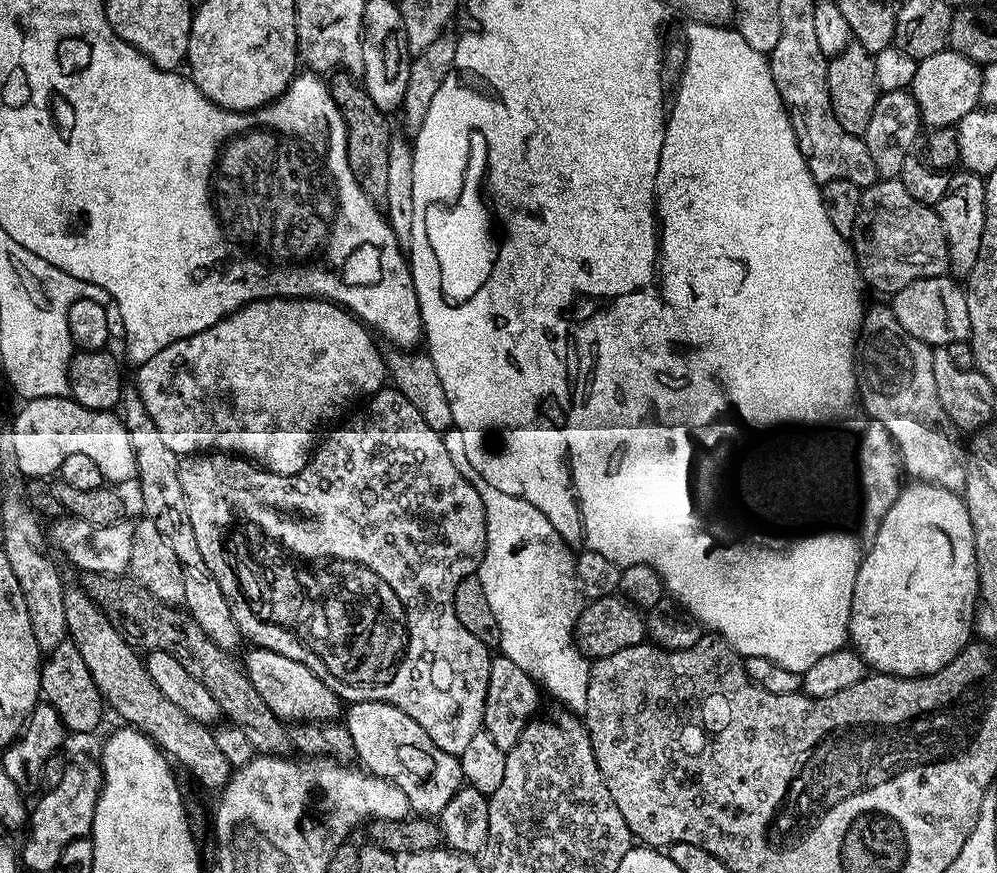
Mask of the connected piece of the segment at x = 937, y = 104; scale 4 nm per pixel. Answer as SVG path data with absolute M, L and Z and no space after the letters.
M945 50L930 54L930 58L919 61L916 68L910 91L918 102L921 121L929 129L953 127L966 118L966 114L976 111L980 104L981 65L960 52Z

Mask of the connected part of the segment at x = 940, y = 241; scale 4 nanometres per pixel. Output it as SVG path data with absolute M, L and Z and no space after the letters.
M899 178L877 179L861 191L850 243L863 283L885 294L902 290L902 286L910 286L915 280L943 276L949 271L948 243L939 211L915 200Z

